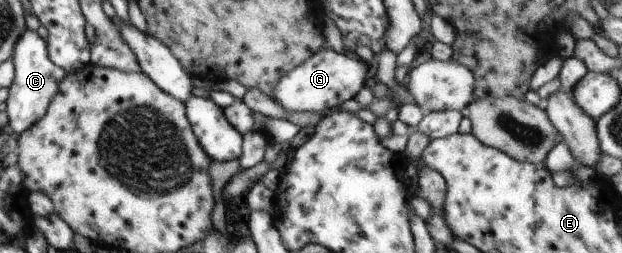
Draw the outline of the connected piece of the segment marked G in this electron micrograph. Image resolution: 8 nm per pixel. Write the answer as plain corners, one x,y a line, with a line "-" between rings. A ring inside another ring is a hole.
325,42
317,54
285,74
275,84
275,90
270,96
286,111
326,112
347,100
355,99
359,90
365,87
370,72
368,64
356,55
339,54

